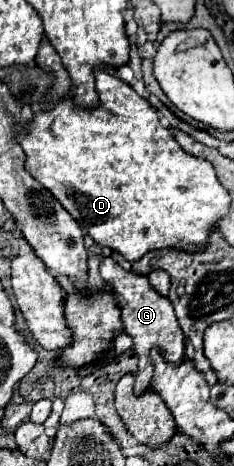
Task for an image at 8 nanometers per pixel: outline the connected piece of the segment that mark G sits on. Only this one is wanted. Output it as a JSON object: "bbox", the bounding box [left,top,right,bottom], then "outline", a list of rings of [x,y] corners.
{"bbox":[99,258,185,394],"outline":[[[103,258],[99,266],[101,278],[107,282],[107,286],[113,290],[113,298],[121,308],[121,322],[123,332],[127,332],[133,338],[133,350],[139,356],[139,370],[135,374],[135,394],[143,394],[149,388],[151,376],[153,376],[153,364],[151,364],[151,348],[157,348],[165,360],[179,364],[185,356],[185,334],[177,324],[173,306],[167,296],[159,296],[143,274],[127,272],[123,270],[113,258]]]}

